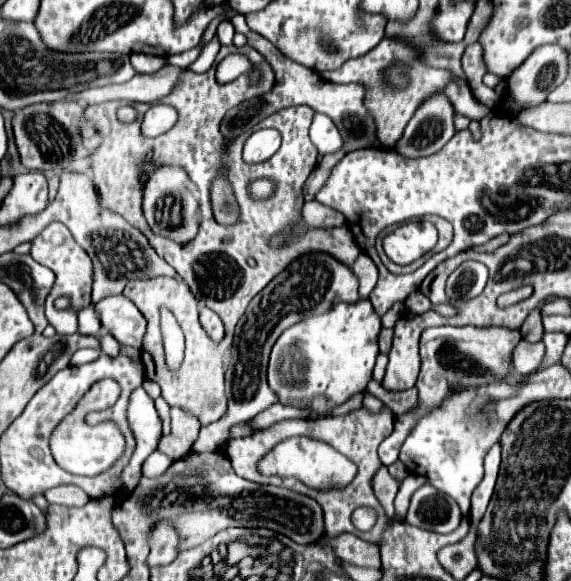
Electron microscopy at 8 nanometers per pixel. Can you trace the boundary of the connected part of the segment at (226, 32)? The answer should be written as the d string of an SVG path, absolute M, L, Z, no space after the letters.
M231 21L219 23L219 27L217 27L217 37L219 37L219 43L221 43L221 45L233 45L233 35L235 35L235 29L233 29Z

